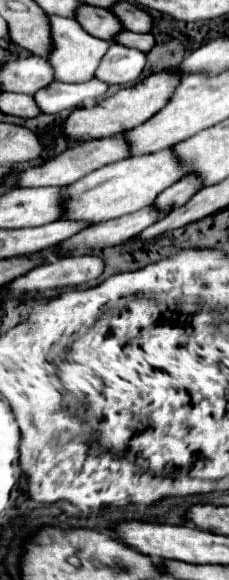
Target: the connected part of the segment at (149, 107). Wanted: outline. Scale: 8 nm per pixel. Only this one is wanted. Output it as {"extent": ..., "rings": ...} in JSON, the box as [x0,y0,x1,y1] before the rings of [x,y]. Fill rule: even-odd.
{"extent":[64,69,182,139],"rings":[[[166,69],[166,71],[156,71],[152,75],[148,75],[146,79],[142,79],[140,83],[120,89],[116,95],[98,101],[96,107],[92,109],[76,109],[64,123],[64,133],[68,133],[70,137],[76,139],[98,139],[98,137],[110,137],[110,135],[120,135],[126,133],[138,125],[142,125],[144,121],[148,121],[152,115],[156,115],[166,103],[168,99],[172,99],[172,91],[176,91],[176,87],[180,85],[182,73],[176,69]]]}

